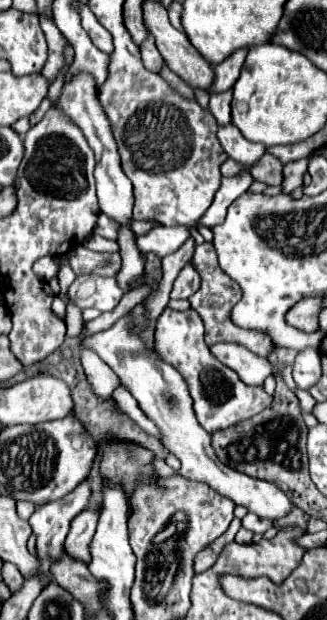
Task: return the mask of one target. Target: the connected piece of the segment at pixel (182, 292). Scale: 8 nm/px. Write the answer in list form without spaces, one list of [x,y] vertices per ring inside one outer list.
[[[186,264],[182,268],[182,272],[178,274],[176,282],[174,282],[174,288],[170,292],[170,298],[172,300],[190,298],[196,290],[198,290],[198,274],[194,272],[194,268],[190,268],[190,264]]]

